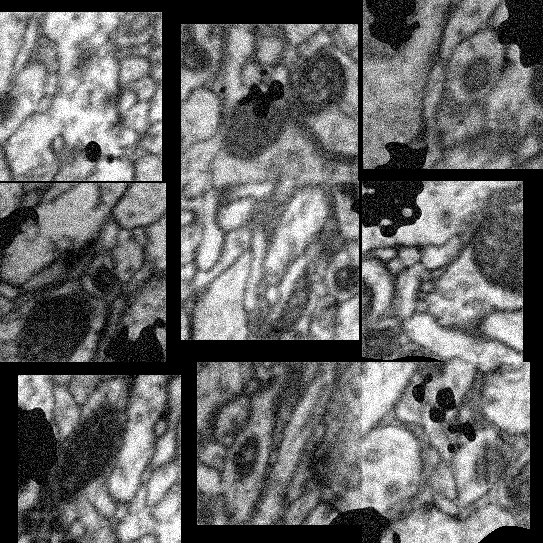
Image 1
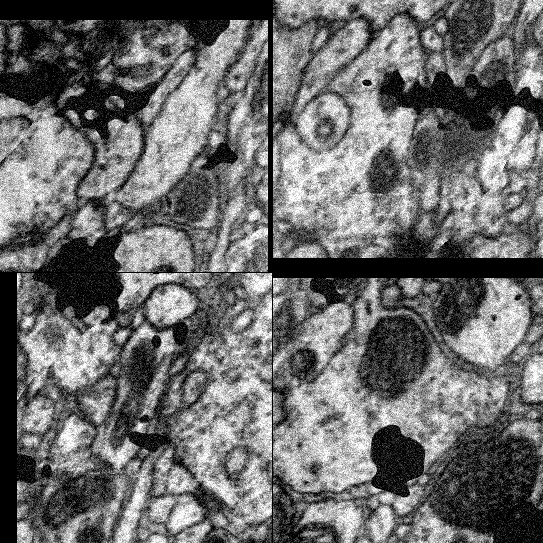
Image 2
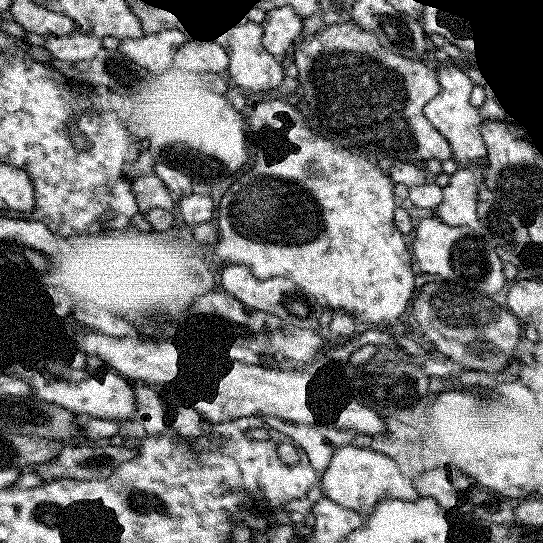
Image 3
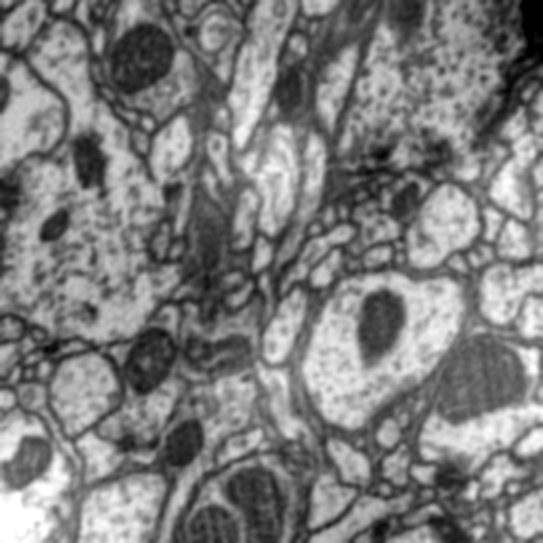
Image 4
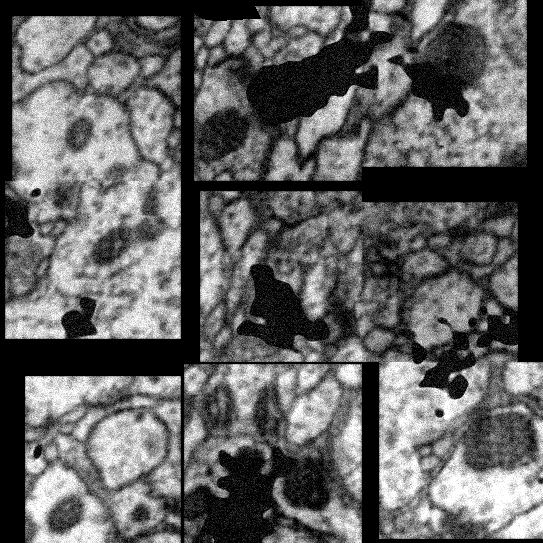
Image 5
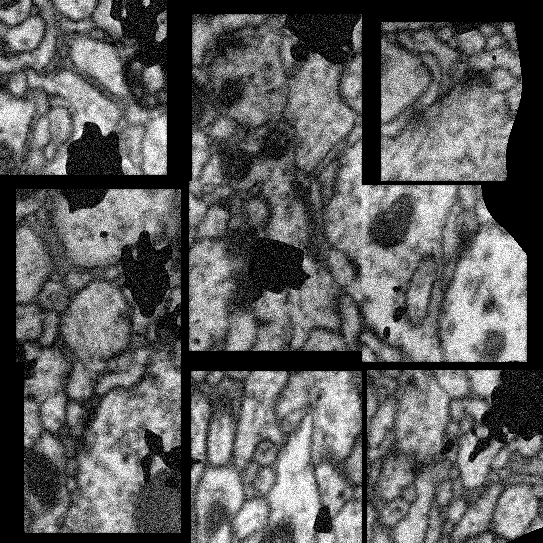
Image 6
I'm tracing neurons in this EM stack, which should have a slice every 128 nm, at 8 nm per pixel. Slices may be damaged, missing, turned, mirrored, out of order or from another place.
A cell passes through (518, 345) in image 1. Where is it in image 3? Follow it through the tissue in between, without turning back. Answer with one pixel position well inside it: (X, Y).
(457, 118)

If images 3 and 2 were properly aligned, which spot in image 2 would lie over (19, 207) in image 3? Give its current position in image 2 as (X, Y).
(190, 382)

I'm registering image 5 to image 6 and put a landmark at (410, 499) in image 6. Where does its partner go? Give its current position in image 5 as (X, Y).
(248, 45)

